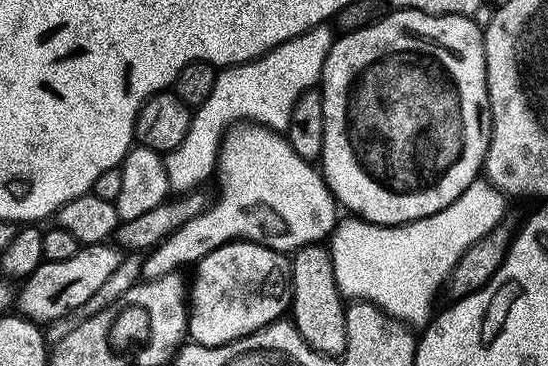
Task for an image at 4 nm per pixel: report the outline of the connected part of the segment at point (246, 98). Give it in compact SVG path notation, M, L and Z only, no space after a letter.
M330 26L310 27L305 33L277 45L260 59L222 68L213 81L209 101L194 108L185 141L181 141L177 149L166 152L163 164L168 188L175 193L202 188L203 182L216 174L219 146L234 124L260 123L272 131L286 132L293 107L297 105L301 93L312 90L322 80L323 66L336 38L336 32Z

